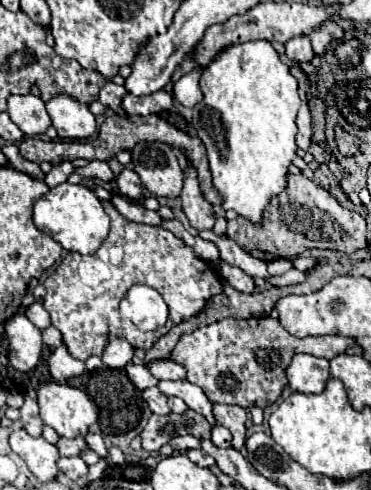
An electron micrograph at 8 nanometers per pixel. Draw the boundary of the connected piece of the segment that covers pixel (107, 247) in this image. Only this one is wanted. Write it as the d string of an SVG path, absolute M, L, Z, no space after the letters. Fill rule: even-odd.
M102 201L102 207L104 207L106 215L110 217L110 235L102 243L102 247L94 255L68 253L62 259L62 263L58 265L58 269L44 281L44 287L46 287L44 307L50 313L52 325L62 333L66 349L80 361L86 361L92 355L102 355L110 333L114 333L118 337L124 337L136 349L150 349L164 333L168 333L168 329L172 329L172 325L178 325L180 321L188 321L188 317L196 315L204 307L204 301L208 301L208 297L220 293L220 277L210 267L210 263L198 259L192 253L192 249L186 247L170 231L166 231L162 227L150 227L150 225L132 223L132 221L124 219L112 207L110 201ZM132 285L148 285L148 287L156 289L164 297L164 301L166 301L166 305L170 309L170 315L168 315L168 321L166 321L164 327L154 329L154 331L140 331L138 327L134 327L134 323L124 321L120 317L118 305L120 305L122 297L126 295L126 291Z

